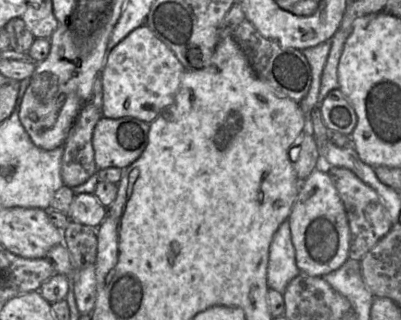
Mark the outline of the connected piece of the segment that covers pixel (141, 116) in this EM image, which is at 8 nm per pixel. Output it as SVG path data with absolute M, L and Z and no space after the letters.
M146 25L132 30L108 54L101 70L103 117L133 117L148 124L167 111L179 89L184 67L174 53Z

